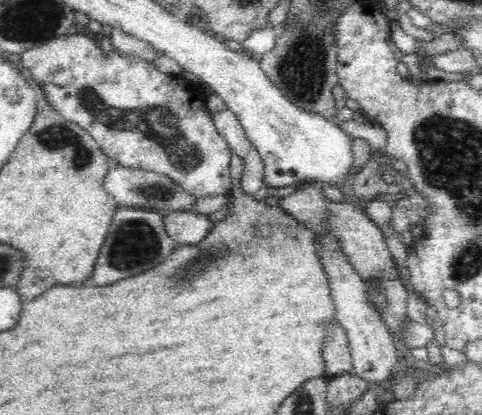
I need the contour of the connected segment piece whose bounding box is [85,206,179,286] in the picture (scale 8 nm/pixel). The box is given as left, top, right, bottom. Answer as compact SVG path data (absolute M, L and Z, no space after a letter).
M120 206L114 214L106 242L100 250L100 258L85 284L92 286L112 284L130 276L146 273L150 268L166 260L179 244L166 232L164 221L163 212Z

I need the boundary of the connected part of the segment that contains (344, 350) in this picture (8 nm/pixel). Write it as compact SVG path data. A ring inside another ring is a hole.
M332 320L332 330L330 330L330 340L324 346L324 360L326 360L326 375L331 378L342 376L353 372L353 362L351 361L351 348L345 329ZM338 324L338 326L336 326Z

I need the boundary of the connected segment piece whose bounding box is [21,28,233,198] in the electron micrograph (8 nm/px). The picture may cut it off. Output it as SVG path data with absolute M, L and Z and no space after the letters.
M80 28L23 50L21 64L45 92L49 105L64 119L86 130L98 147L108 157L118 160L120 166L165 175L196 198L230 194L233 151L206 107L201 83L192 83L183 76L164 74L152 62L138 56L122 55L116 49L104 52L98 38L83 34Z

